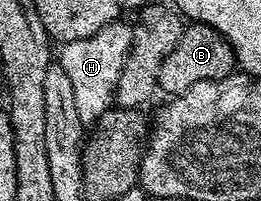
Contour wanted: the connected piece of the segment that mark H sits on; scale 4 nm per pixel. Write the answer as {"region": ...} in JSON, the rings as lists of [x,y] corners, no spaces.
{"region":[[[121,18],[115,19],[107,26],[103,26],[103,30],[91,34],[91,38],[60,45],[59,63],[63,70],[67,70],[67,78],[71,82],[71,87],[75,93],[75,110],[79,110],[82,125],[96,125],[97,119],[107,109],[114,107],[119,74],[123,74],[123,66],[127,62],[129,51],[133,45],[134,25],[132,23],[124,24],[123,21],[124,19]]]}

